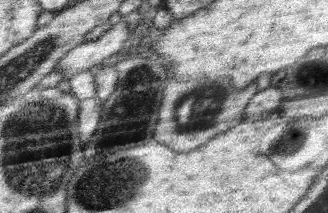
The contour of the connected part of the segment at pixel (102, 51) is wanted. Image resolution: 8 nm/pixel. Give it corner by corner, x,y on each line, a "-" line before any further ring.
120,21
112,25
98,39
76,46
55,67
55,71
64,74
64,80
70,80
72,76
86,70
93,65
108,61
108,57
116,57
116,53
124,51
127,39
130,37
129,24

